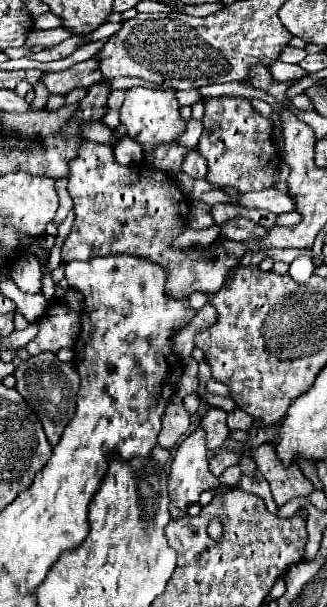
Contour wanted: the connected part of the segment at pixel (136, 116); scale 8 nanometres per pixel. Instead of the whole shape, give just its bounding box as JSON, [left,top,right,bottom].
[121,88,187,150]

